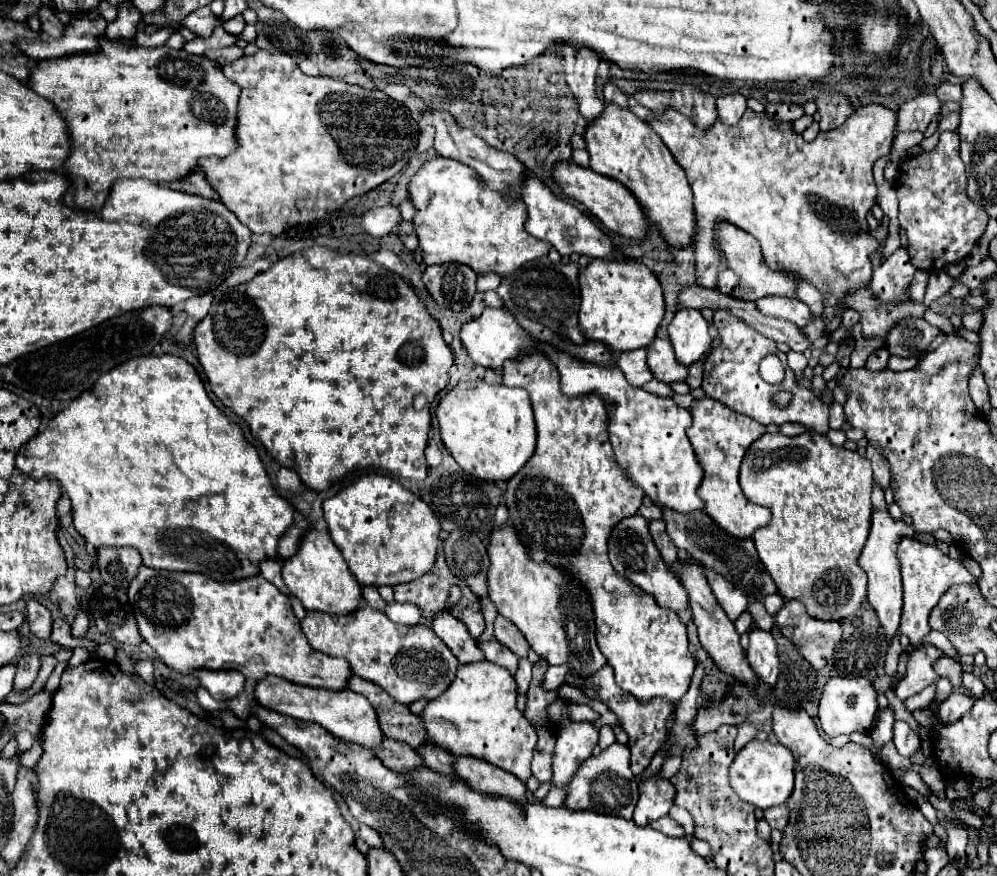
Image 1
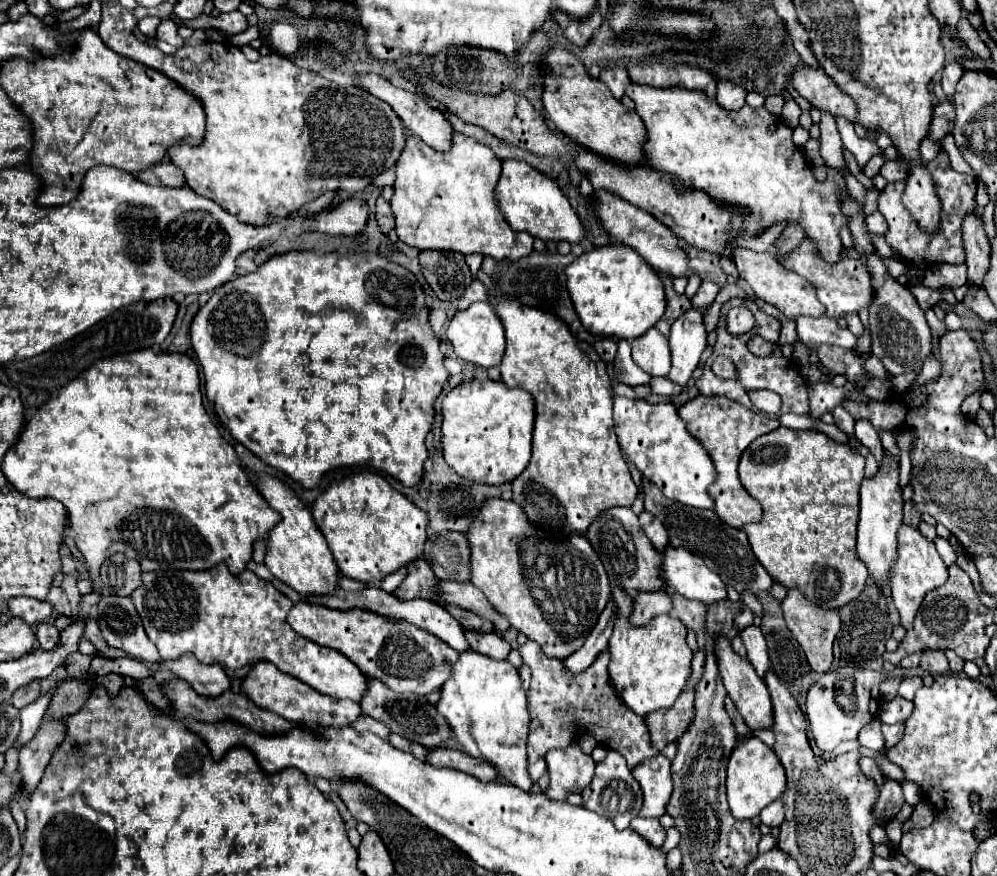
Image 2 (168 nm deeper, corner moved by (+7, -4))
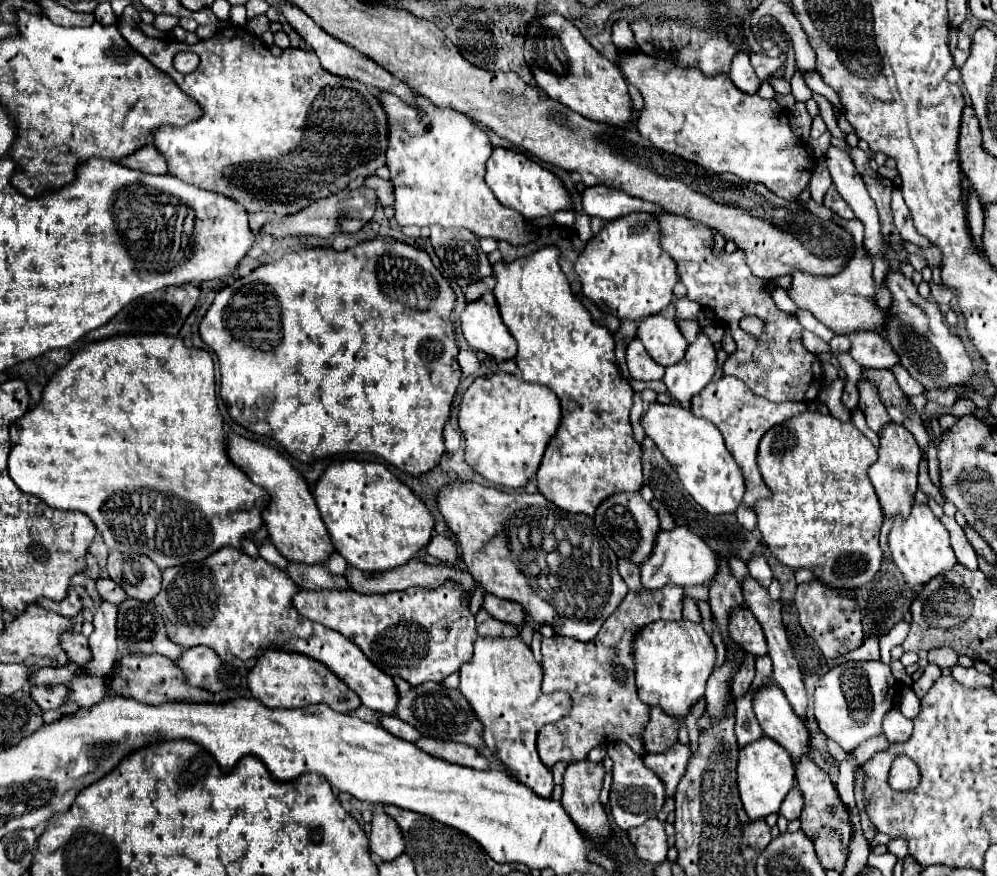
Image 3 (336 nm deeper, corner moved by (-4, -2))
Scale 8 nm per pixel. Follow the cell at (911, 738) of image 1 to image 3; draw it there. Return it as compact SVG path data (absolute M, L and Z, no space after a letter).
M892 708L892 712L888 712L888 716L884 716L882 730L884 730L884 736L888 738L888 742L906 742L912 734L912 720L902 716L902 712L898 708Z

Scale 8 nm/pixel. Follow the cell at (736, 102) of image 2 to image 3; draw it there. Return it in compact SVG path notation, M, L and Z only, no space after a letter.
M738 54L732 60L730 78L746 94L756 94L758 88L760 88L760 78L756 76L756 72L754 72L754 68L750 64L750 58L746 54Z

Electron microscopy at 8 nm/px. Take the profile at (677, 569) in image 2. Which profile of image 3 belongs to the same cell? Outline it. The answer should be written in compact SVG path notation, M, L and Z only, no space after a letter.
M678 526L674 530L660 530L654 542L654 550L648 556L648 560L642 564L642 586L646 590L656 590L666 584L676 584L676 586L696 586L702 582L710 582L712 576L718 570L718 564L714 562L714 552L704 544L700 536L690 532L686 526Z

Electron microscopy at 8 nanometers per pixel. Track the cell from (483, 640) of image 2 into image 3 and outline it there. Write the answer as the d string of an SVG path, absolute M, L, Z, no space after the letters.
M484 608L478 610L476 624L478 624L480 636L516 636L518 634L518 626L500 624L500 620L492 620L492 616L488 616L488 612L484 612Z

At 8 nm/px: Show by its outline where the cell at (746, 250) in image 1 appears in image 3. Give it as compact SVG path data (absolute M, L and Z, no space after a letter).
M833 215L831 221L850 232L856 246L854 260L848 262L844 272L836 276L810 276L804 272L792 274L792 288L788 296L796 302L798 308L810 310L826 328L834 334L852 334L852 332L884 332L888 320L892 318L890 310L882 310L876 304L876 284L872 276L872 262L863 249L864 226L857 218L846 220Z

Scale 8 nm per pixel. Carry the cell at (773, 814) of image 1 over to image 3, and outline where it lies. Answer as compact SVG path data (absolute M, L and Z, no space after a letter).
M794 786L794 788L788 792L788 796L784 798L782 808L780 808L780 814L782 814L786 820L794 820L794 818L798 818L798 816L800 816L802 808L804 808L802 792L800 792L800 788L798 788L798 786Z

